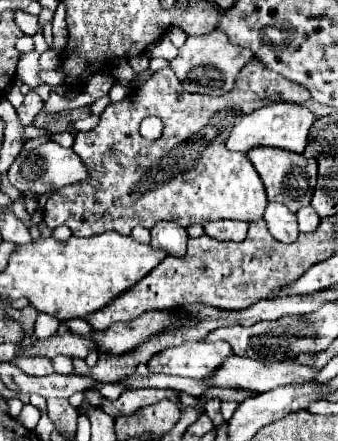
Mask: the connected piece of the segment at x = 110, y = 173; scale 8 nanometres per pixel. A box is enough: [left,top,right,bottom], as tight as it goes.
[43,57,311,237]

